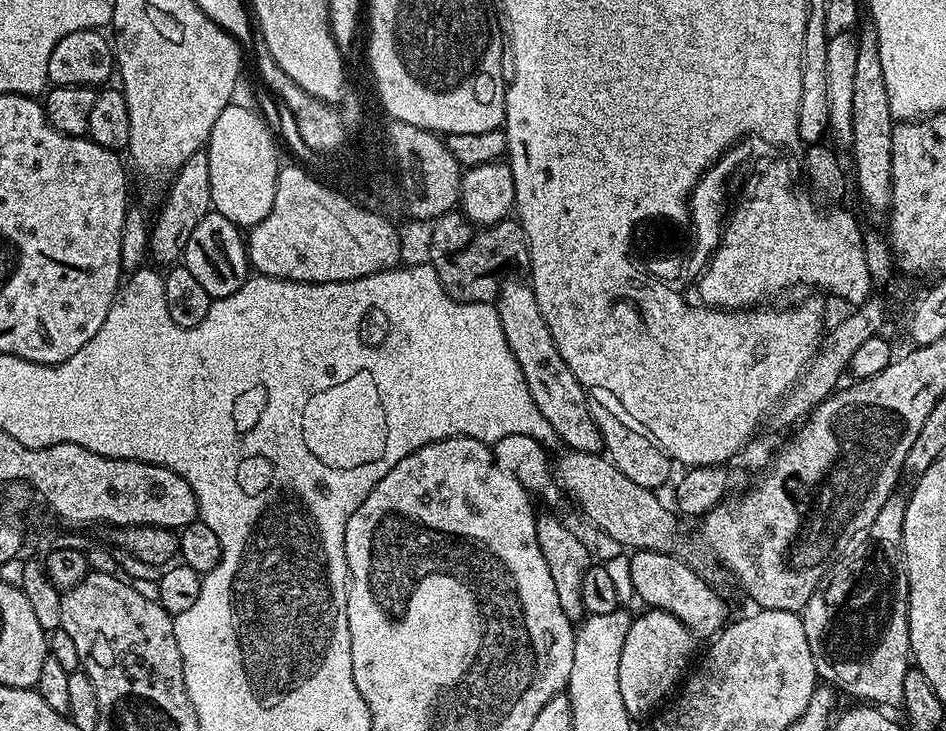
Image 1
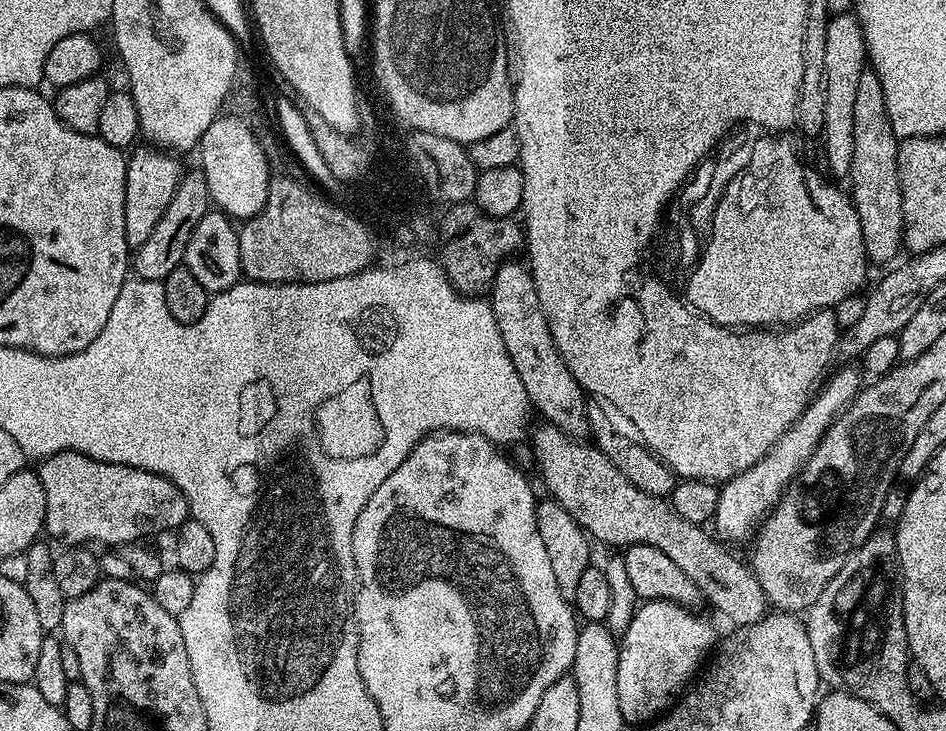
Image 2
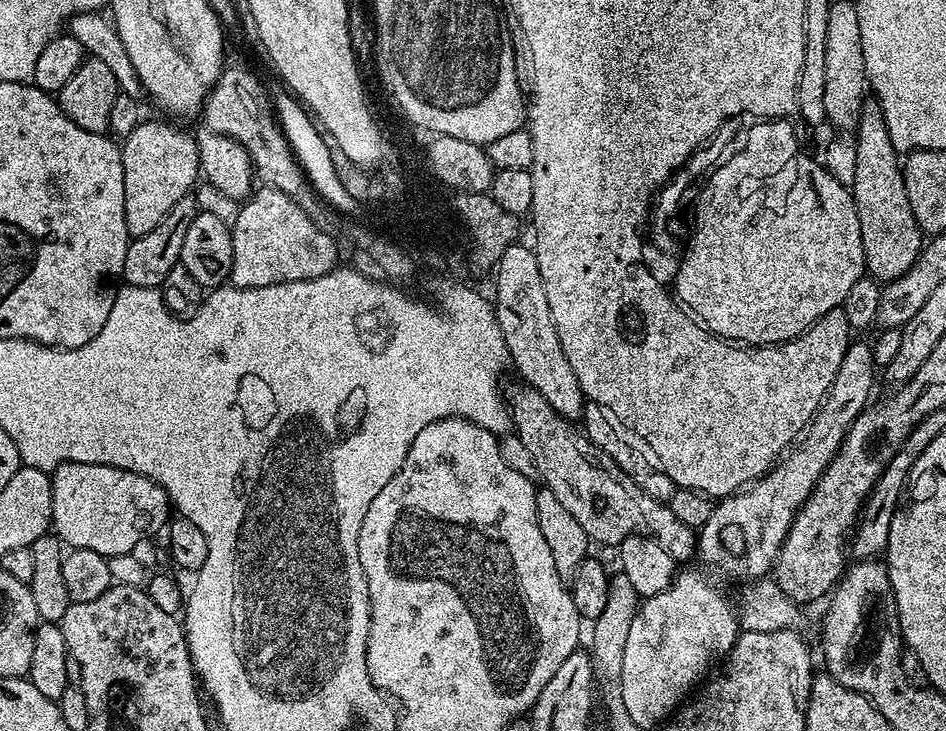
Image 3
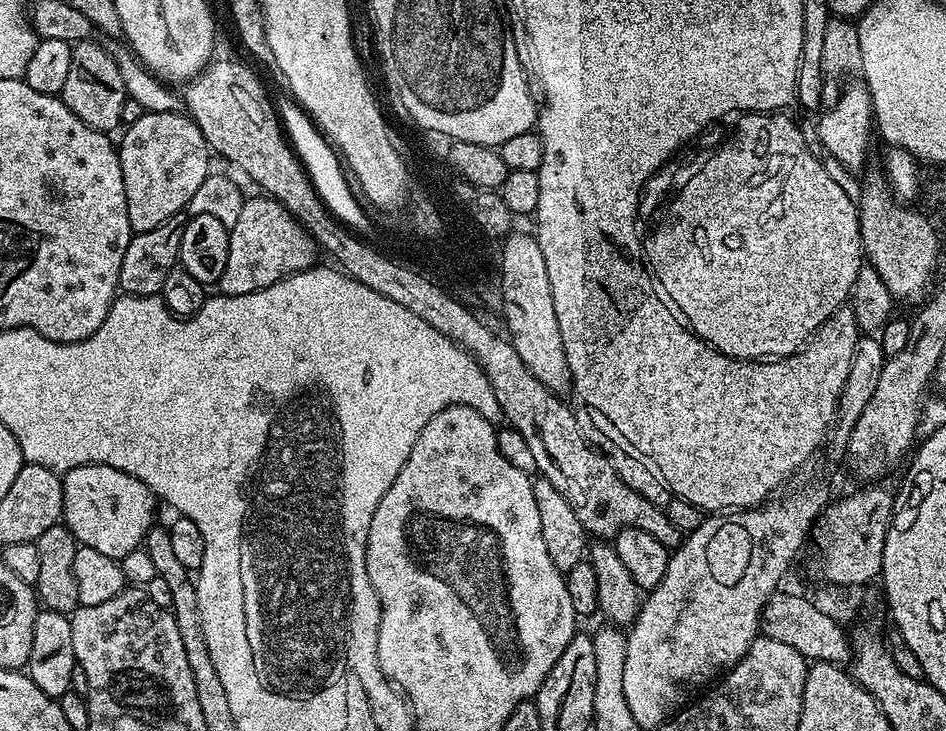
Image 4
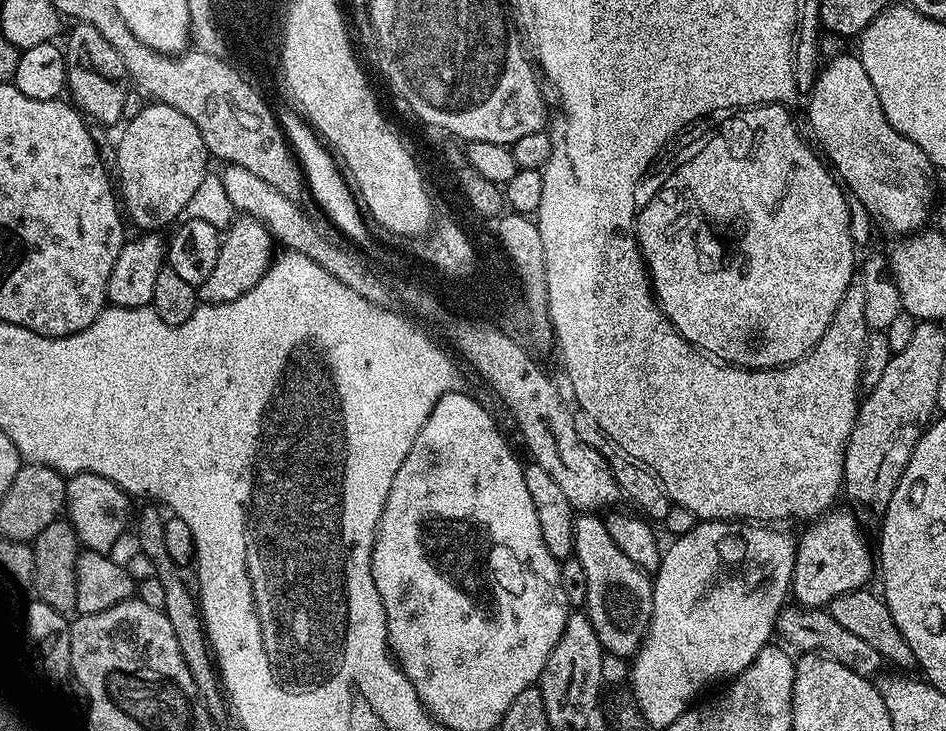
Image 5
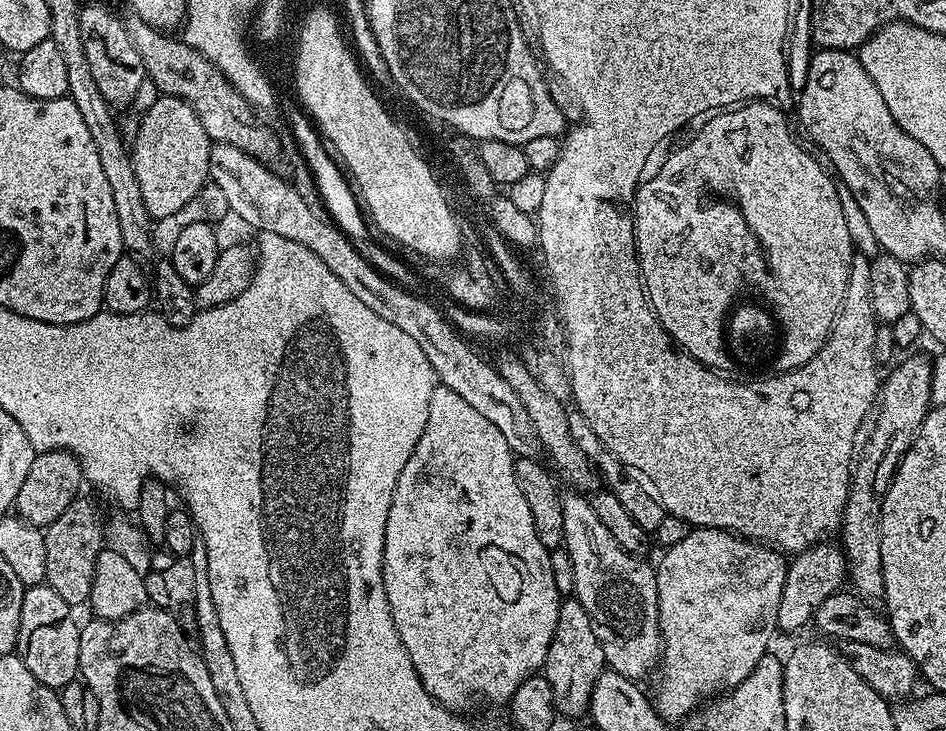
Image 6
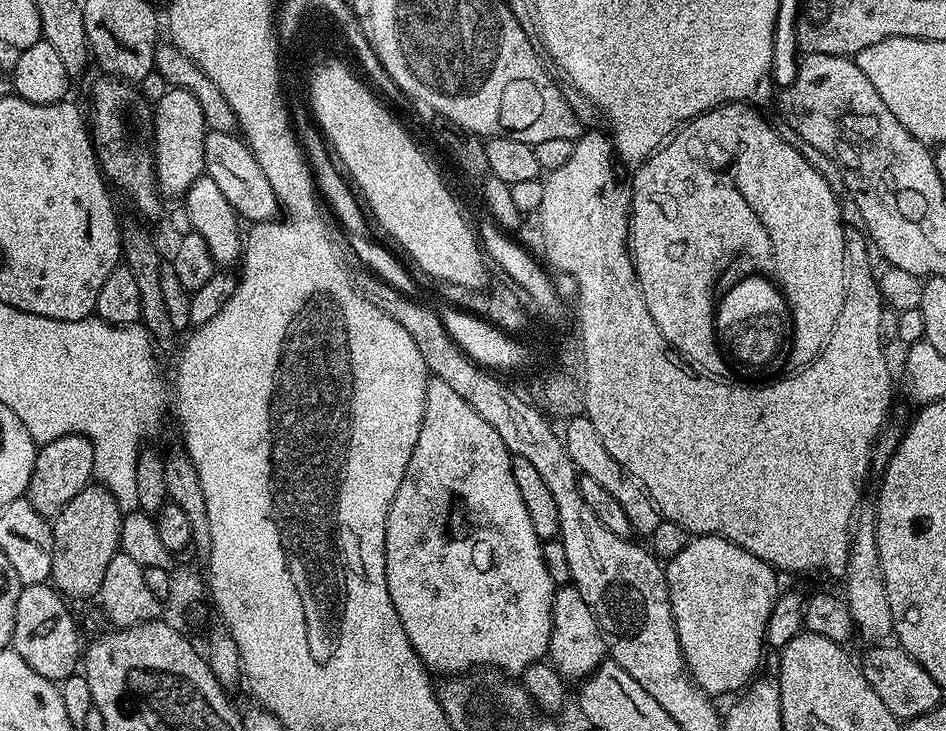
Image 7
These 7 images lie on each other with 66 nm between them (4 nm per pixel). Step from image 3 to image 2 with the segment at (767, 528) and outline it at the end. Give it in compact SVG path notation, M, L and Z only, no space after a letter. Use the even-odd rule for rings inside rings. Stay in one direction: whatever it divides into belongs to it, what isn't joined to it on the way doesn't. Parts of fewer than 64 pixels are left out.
M840 366L836 373L823 381L822 387L809 399L808 406L798 419L789 426L785 432L770 446L770 450L761 460L754 462L746 470L738 473L733 480L727 481L719 489L717 510L714 517L714 532L721 541L744 540L755 533L756 529L764 523L764 517L776 507L780 495L788 486L788 481L795 477L803 468L804 463L812 456L812 451L824 437L824 431L832 425L833 420L847 408L862 387L862 372L859 367ZM833 375L833 376L832 376ZM832 376L832 377L831 377ZM829 379L829 380L828 380ZM828 380L828 381L827 381ZM821 391L821 392L820 392ZM820 392L820 393L819 393ZM748 536L748 537L747 537Z

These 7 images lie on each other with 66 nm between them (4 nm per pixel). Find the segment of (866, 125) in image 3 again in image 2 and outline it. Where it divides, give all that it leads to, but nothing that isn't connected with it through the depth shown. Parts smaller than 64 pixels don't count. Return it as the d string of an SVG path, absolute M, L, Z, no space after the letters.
M865 70L861 74L858 83L858 91L855 92L855 105L854 105L854 156L853 161L849 164L847 179L852 179L852 192L850 191L850 199L853 206L856 208L858 214L858 222L862 226L862 242L864 249L868 255L869 261L873 265L884 264L888 266L897 259L895 258L899 252L902 252L902 245L904 243L904 215L902 214L902 190L900 189L900 167L898 166L898 154L900 153L900 140L894 134L894 126L890 126L890 114L886 114L886 98L882 95L882 82L878 82L878 74L871 70Z

